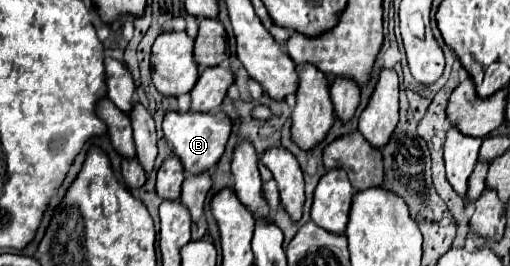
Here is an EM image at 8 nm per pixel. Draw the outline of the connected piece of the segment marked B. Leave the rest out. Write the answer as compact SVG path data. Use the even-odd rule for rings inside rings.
M169 110L163 118L163 134L169 142L169 146L173 148L173 152L181 158L185 174L193 176L193 174L201 174L205 170L209 170L213 164L219 162L225 144L229 140L231 134L231 120L225 112L217 110L217 112L173 112Z

